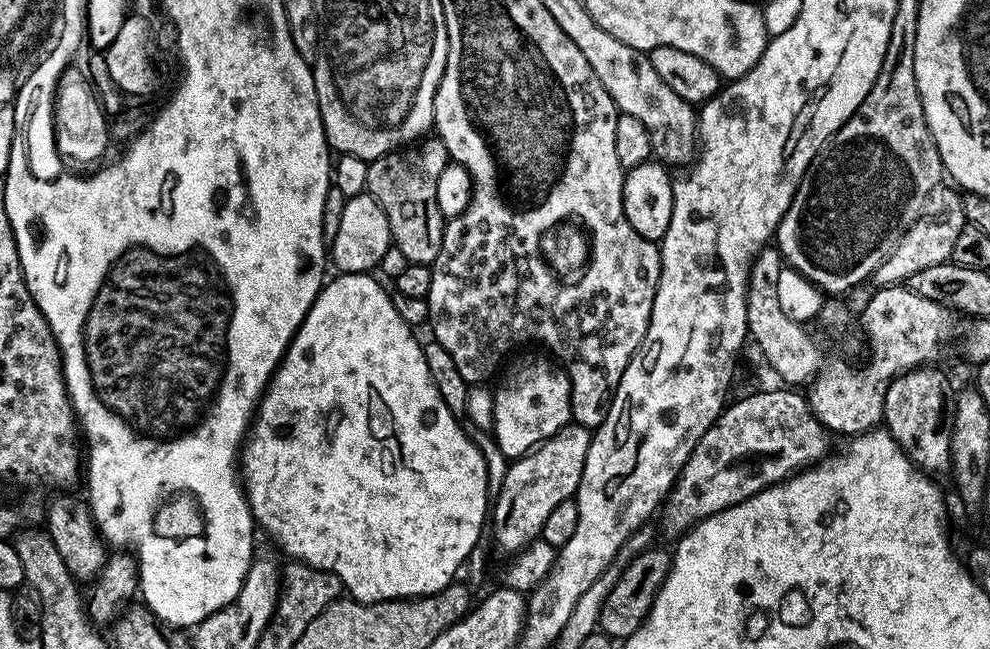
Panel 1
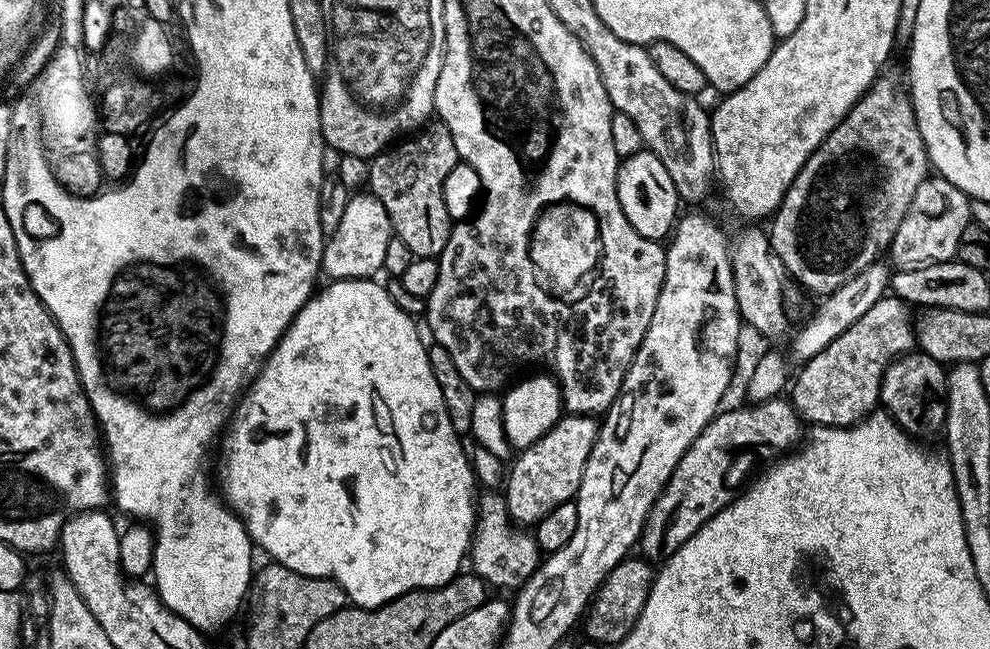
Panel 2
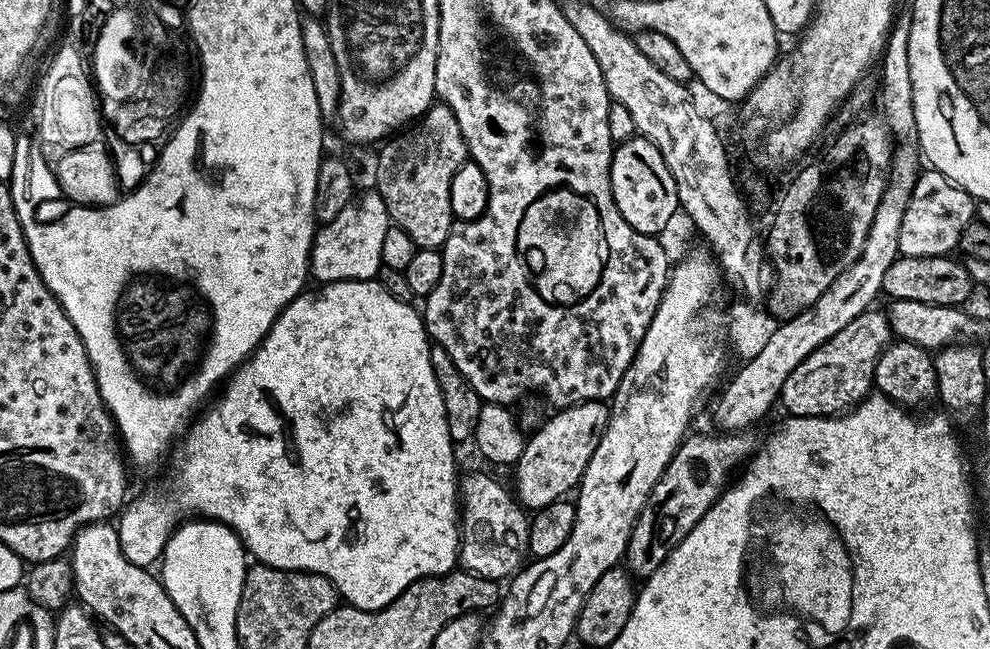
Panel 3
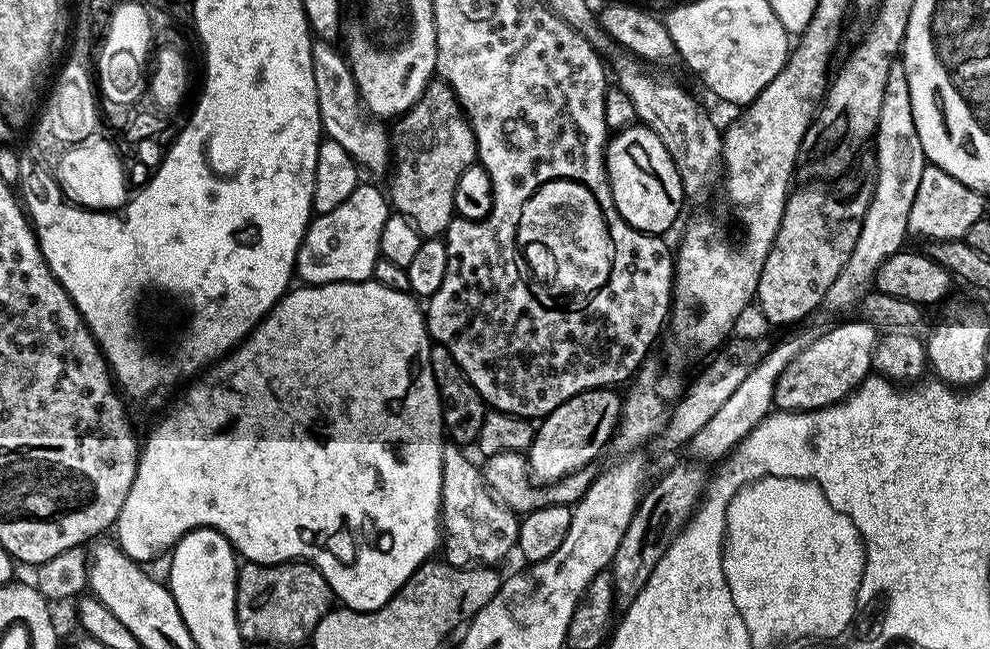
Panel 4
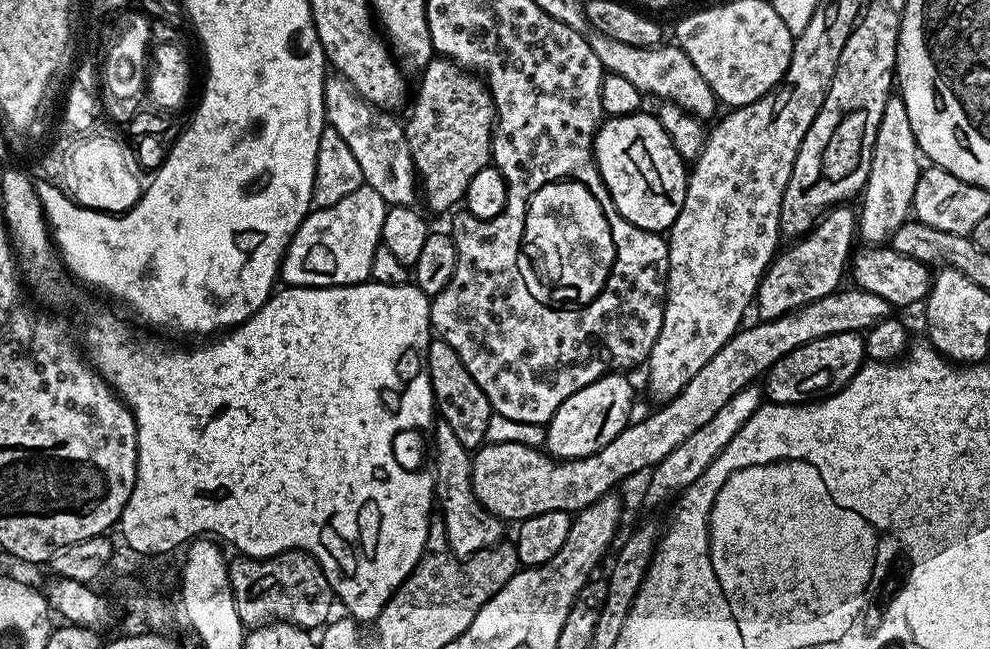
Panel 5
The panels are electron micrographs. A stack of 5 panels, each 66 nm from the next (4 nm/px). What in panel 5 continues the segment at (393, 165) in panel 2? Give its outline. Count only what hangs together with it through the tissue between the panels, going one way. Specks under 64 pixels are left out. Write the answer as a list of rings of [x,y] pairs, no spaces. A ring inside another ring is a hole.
[[[433,58],[424,65],[420,76],[420,89],[416,92],[416,101],[412,104],[412,113],[404,124],[404,137],[410,146],[412,161],[416,167],[416,175],[422,181],[422,200],[425,200],[436,212],[444,212],[447,208],[452,208],[455,204],[459,205],[466,194],[466,186],[470,186],[470,178],[478,174],[478,170],[489,167],[492,164],[492,130],[496,122],[496,107],[492,101],[492,93],[488,91],[488,85],[477,73],[460,67],[455,60],[445,60],[443,58]]]

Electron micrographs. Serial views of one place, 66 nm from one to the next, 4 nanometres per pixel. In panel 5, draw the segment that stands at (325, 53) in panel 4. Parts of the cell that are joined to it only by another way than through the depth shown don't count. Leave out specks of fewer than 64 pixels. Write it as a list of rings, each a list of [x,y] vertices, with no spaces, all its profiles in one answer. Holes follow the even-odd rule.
[[[339,74],[324,77],[324,119],[327,127],[342,134],[346,146],[354,154],[358,166],[362,166],[364,183],[370,185],[389,206],[415,205],[418,200],[418,177],[410,154],[410,146],[404,137],[404,124],[396,121],[391,111],[369,104],[352,89],[352,83]]]

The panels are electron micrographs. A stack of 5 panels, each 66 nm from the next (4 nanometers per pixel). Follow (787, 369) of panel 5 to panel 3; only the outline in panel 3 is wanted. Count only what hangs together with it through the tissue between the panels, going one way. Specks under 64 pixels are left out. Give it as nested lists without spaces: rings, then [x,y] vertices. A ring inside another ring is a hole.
[[[869,310],[858,314],[850,326],[838,330],[834,338],[822,342],[818,350],[814,350],[798,366],[794,366],[794,371],[790,373],[790,378],[786,378],[786,383],[782,385],[780,391],[779,407],[785,408],[788,416],[839,416],[853,408],[868,397],[874,388],[874,366],[878,366],[878,358],[882,350],[887,348],[893,339],[892,328],[888,324],[888,317],[883,311]]]

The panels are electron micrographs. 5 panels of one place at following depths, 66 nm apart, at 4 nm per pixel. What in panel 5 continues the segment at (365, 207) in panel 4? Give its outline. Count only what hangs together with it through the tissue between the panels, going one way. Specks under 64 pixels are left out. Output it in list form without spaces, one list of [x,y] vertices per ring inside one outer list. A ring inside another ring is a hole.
[[[364,183],[361,188],[354,190],[354,194],[346,194],[342,202],[334,202],[334,206],[309,211],[292,236],[288,249],[284,251],[279,279],[293,288],[347,288],[349,284],[365,283],[372,275],[376,249],[381,247],[382,222],[389,207],[382,194],[378,194],[378,190]]]

